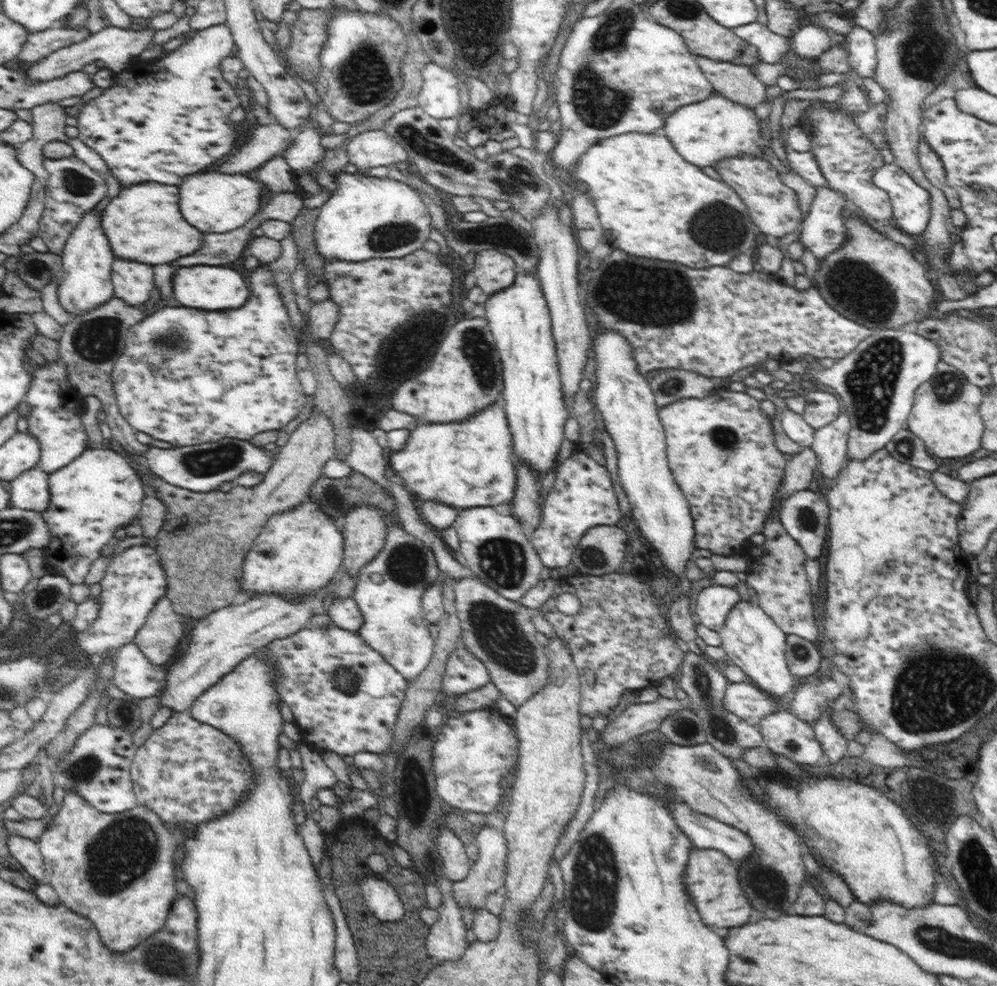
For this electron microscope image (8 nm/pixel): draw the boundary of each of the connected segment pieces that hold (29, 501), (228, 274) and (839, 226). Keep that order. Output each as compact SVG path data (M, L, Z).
M38 466L22 472L11 483L11 503L24 510L41 513L50 504L49 473Z
M192 266L176 270L172 281L173 296L182 306L207 311L235 309L243 305L251 293L247 280L235 269L218 266Z
M816 187L816 192L797 241L813 252L819 262L848 240L841 212L850 202L842 193L828 187Z

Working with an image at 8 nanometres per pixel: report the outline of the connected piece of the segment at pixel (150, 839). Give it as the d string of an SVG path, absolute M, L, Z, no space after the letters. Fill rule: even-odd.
M72 789L65 792L59 813L54 817L36 843L44 857L44 882L56 889L60 902L72 912L89 918L104 946L112 952L130 952L148 936L158 932L167 921L173 900L180 896L174 887L177 881L174 875L177 842L164 821L140 804L121 813L101 813Z

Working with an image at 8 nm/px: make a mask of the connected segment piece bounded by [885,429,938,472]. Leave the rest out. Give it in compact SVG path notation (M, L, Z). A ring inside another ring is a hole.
M910 429L898 431L898 434L886 444L885 449L900 462L930 472L938 470L938 462L932 457L932 454L928 453L922 439L912 434Z

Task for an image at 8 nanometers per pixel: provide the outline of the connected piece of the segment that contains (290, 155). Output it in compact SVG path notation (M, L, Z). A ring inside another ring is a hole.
M304 128L296 133L291 145L280 151L279 157L283 157L291 167L292 172L314 172L316 157L324 156L324 147L320 143L321 134L316 128Z

